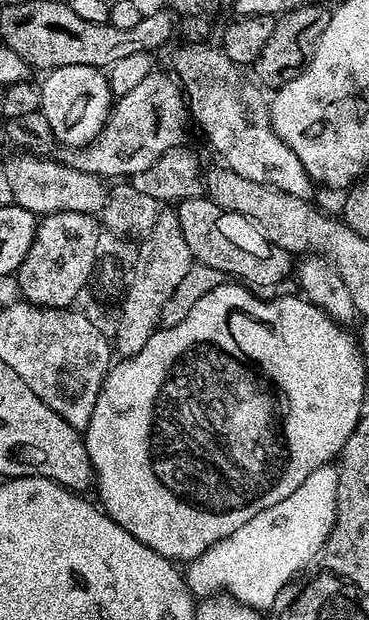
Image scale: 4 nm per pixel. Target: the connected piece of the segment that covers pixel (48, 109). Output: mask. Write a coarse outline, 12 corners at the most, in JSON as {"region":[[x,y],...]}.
{"region":[[99,67],[40,82],[41,111],[66,148],[90,145],[110,115]]}

